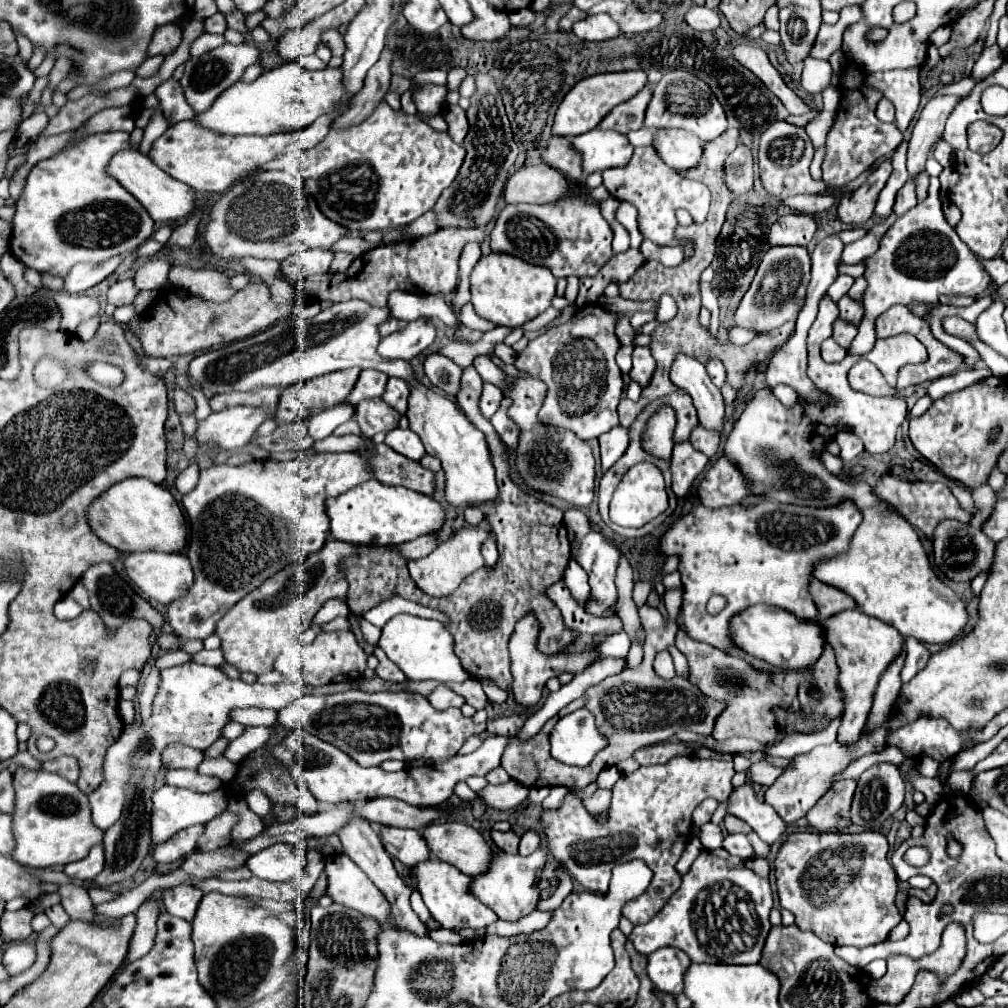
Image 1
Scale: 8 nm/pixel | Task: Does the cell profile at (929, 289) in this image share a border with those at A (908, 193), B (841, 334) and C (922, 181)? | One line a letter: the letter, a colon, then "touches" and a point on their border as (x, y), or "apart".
A: touches (908, 210)
B: touches (853, 337)
C: touches (927, 191)

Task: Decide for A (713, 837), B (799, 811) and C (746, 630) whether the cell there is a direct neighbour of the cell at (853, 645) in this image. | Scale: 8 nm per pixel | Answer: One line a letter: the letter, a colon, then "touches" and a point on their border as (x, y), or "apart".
A: apart
B: touches (849, 745)
C: touches (822, 631)

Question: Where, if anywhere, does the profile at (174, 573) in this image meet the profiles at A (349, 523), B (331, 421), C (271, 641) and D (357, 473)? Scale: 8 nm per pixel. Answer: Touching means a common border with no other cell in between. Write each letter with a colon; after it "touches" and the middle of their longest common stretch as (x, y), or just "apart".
A: apart
B: apart
C: apart
D: touches (193, 578)

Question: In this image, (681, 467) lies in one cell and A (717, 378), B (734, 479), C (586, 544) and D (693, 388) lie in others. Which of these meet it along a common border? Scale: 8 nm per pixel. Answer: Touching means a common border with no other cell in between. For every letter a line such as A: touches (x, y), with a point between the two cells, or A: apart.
A: apart
B: touches (702, 474)
C: apart
D: apart

